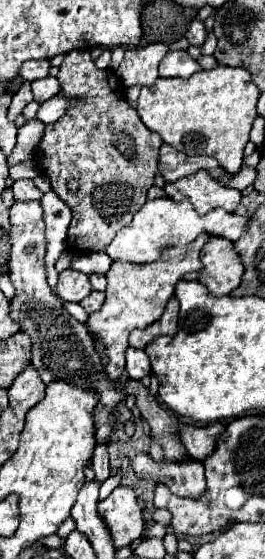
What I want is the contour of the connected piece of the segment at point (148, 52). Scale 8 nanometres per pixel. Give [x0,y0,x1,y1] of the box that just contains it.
[117,43,167,87]

